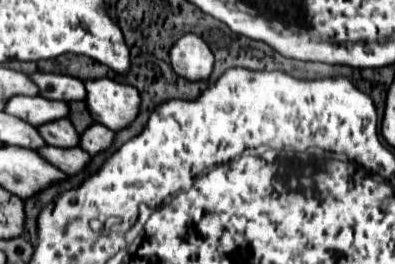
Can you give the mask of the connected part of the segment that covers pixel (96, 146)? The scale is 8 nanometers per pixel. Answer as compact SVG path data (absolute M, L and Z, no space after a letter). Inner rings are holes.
M91 124L79 136L79 146L81 146L81 150L85 150L85 152L89 152L93 156L93 154L99 154L105 148L109 148L113 136L115 136L115 132L109 130L107 126L103 126L103 124Z

